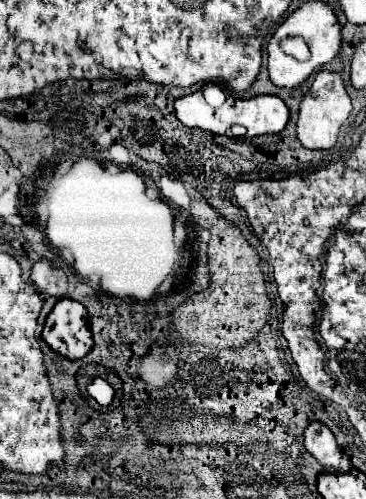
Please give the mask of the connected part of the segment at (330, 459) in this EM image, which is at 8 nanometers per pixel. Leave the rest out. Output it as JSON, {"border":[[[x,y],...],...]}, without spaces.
{"border":[[[312,421],[304,431],[304,447],[324,465],[326,471],[338,471],[342,451],[334,433],[320,421]]]}

